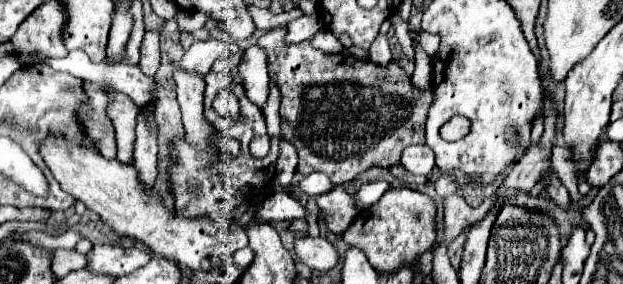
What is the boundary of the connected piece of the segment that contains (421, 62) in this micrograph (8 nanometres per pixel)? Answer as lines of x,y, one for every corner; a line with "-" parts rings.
415,48
415,54
417,54
417,58
415,58
415,72
411,76
411,82
415,88
427,90
427,88
431,88
431,60
419,48

